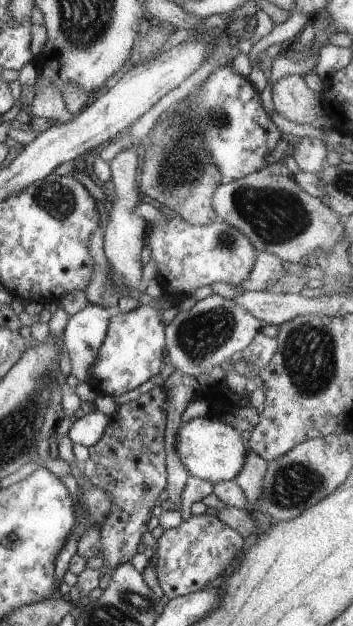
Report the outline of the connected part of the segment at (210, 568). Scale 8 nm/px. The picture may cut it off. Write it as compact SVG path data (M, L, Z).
M190 515L177 527L165 528L154 548L158 554L155 568L163 594L175 599L206 588L232 564L240 548L245 550L246 542L216 515Z

